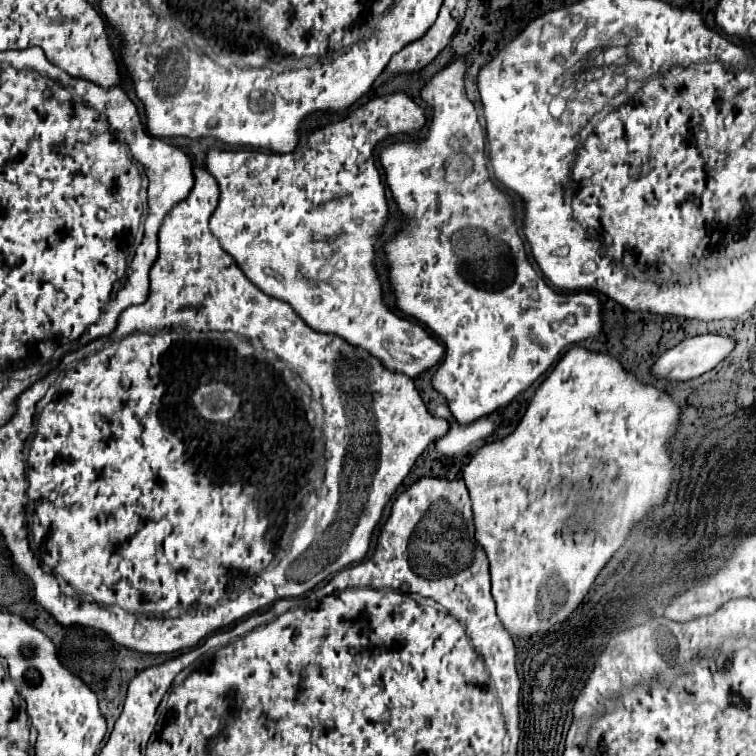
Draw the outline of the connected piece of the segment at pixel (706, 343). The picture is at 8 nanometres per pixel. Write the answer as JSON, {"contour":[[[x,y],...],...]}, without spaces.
{"contour":[[[717,334],[687,338],[657,358],[657,362],[651,366],[651,376],[671,382],[697,378],[725,360],[733,346],[735,340]]]}

